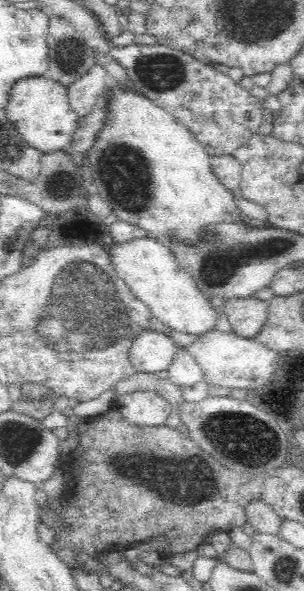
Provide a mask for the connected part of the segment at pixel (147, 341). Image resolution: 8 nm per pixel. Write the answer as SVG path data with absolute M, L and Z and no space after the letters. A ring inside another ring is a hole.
M145 330L129 350L129 359L136 373L151 373L166 370L180 354L180 347L166 336L153 330Z

